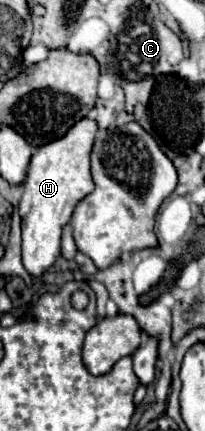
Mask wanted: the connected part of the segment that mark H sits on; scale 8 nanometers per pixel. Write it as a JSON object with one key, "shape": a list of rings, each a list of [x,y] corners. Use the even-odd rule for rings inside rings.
{"shape":[[[84,117],[72,125],[64,137],[38,147],[38,151],[32,155],[24,193],[18,205],[22,219],[22,263],[30,275],[40,275],[50,265],[54,265],[60,255],[62,227],[70,221],[76,203],[94,191],[90,151],[96,131],[96,121]]]}

